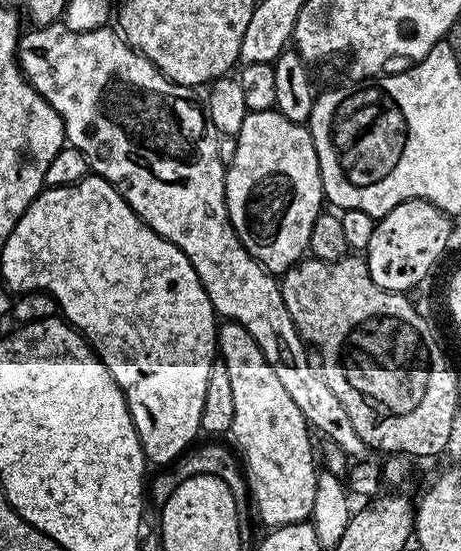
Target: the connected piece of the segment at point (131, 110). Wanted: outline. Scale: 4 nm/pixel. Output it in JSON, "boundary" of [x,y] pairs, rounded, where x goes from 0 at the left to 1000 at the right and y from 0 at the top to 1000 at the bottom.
{"boundary":[[[100,44],[95,51],[69,49],[41,69],[37,107],[41,127],[59,142],[59,151],[85,165],[89,178],[115,192],[115,200],[137,216],[137,245],[152,267],[176,272],[189,289],[189,303],[208,319],[234,327],[267,354],[280,376],[345,428],[356,428],[375,446],[384,446],[414,472],[436,505],[436,519],[453,534],[453,548],[486,583],[521,588],[566,628],[584,664],[618,701],[618,715],[636,722],[644,744],[666,760],[668,771],[690,789],[720,797],[729,815],[766,831],[798,826],[796,804],[766,780],[748,737],[731,724],[731,715],[714,708],[709,691],[694,677],[670,672],[668,626],[649,608],[627,563],[618,563],[607,510],[581,494],[531,454],[514,432],[492,387],[488,359],[488,290],[475,285],[479,249],[453,229],[443,198],[423,183],[423,174],[403,152],[380,152],[354,136],[319,107],[302,100],[256,56],[226,47],[191,58],[161,58],[143,44]]]}

